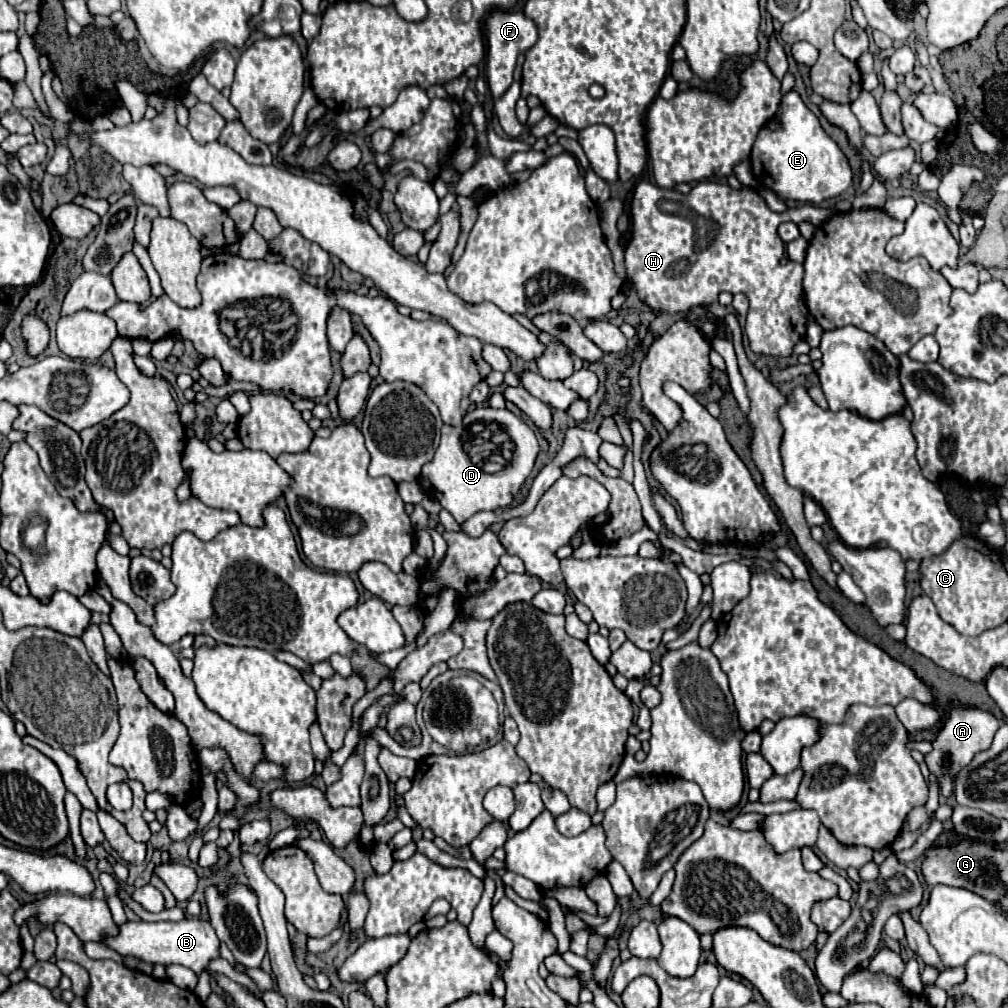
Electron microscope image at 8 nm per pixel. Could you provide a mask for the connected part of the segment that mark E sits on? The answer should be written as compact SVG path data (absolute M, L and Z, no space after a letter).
M789 91L781 99L779 119L783 127L777 131L761 129L751 151L751 167L755 179L773 189L785 201L803 200L807 203L823 203L829 197L839 197L851 187L851 167L837 143L821 129L819 119L805 107L799 93Z

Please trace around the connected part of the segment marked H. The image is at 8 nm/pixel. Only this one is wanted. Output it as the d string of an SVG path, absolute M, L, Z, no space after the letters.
M703 181L703 183L697 183L689 195L683 195L675 189L661 189L653 183L639 183L633 191L633 199L631 199L631 209L629 209L629 215L631 215L631 241L625 249L625 271L627 275L631 277L633 281L633 287L637 289L637 295L639 299L651 307L653 311L665 311L665 313L687 313L689 309L693 307L701 307L701 305L711 305L717 295L721 291L729 291L729 293L745 293L749 297L749 313L746 315L746 324L744 332L749 337L749 345L755 353L761 353L761 355L767 355L767 357L789 357L791 355L791 349L797 341L801 341L805 337L805 331L807 331L807 325L809 321L805 319L805 309L801 305L801 279L804 277L803 264L796 263L794 261L788 261L785 265L780 265L781 257L785 253L785 243L781 241L781 237L777 235L777 227L779 223L783 221L810 221L813 225L819 226L823 221L827 221L831 217L831 209L825 209L825 207L815 207L815 205L803 205L800 208L788 208L783 213L775 213L767 207L765 199L753 191L751 187L741 187L739 191L731 189L727 183L717 183L717 181Z

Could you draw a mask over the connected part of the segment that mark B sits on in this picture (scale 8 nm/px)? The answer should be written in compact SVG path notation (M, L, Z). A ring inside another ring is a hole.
M191 917L183 921L157 921L157 923L149 923L141 919L127 921L119 925L117 935L105 935L101 943L123 957L135 957L147 963L161 963L161 965L179 963L193 969L197 975L209 963L209 959L219 955L219 939L213 933L213 927L209 925L209 921L203 921L199 917Z

